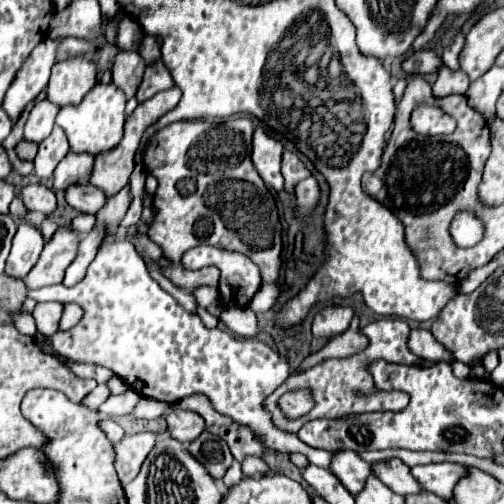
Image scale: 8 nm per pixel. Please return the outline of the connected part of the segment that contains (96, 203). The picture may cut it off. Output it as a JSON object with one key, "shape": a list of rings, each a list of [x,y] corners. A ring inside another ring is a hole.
{"shape":[[[70,185],[64,189],[64,197],[70,207],[82,213],[96,213],[106,203],[104,193],[92,185]]]}

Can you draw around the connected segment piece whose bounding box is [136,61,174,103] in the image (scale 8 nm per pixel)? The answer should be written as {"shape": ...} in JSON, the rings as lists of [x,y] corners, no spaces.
{"shape":[[[158,61],[152,67],[146,67],[142,85],[138,87],[138,93],[136,93],[138,103],[144,103],[144,101],[152,99],[156,93],[164,91],[166,89],[166,83],[168,83],[168,87],[174,85],[174,81],[172,81],[172,77],[170,77],[170,73],[168,73],[168,69],[164,67],[162,61]]]}

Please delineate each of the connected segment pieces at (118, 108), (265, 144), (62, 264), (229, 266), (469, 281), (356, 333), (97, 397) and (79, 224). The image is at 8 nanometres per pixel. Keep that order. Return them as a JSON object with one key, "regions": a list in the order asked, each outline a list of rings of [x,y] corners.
{"regions":[[[[96,83],[96,87],[88,93],[88,97],[84,97],[84,101],[78,107],[60,109],[60,113],[56,117],[56,125],[60,125],[64,129],[74,153],[88,153],[88,155],[96,157],[100,153],[108,153],[108,151],[116,149],[116,145],[120,143],[122,127],[126,121],[124,105],[126,105],[126,97],[116,85]]],[[[256,129],[252,139],[252,161],[262,181],[276,191],[284,187],[284,179],[280,173],[280,159],[282,159],[282,143],[266,135],[262,129]]],[[[58,229],[50,243],[46,243],[40,261],[26,275],[28,289],[58,285],[64,279],[66,267],[74,261],[78,249],[78,235],[72,229]]],[[[198,245],[190,251],[184,253],[182,257],[182,265],[184,269],[200,269],[204,265],[214,265],[222,271],[222,277],[220,277],[220,287],[218,287],[218,293],[220,293],[220,303],[222,305],[236,305],[236,307],[246,307],[250,303],[250,299],[254,297],[254,293],[260,289],[262,285],[262,275],[260,275],[260,269],[242,253],[236,253],[236,251],[226,251],[226,249],[220,249],[220,247],[210,247],[210,245]]],[[[490,261],[488,265],[484,265],[484,267],[480,267],[480,269],[476,269],[476,271],[472,271],[462,283],[460,283],[460,293],[472,293],[486,277],[490,277],[492,273],[494,273],[494,269],[496,269],[498,265],[496,265],[496,261]]],[[[355,315],[350,327],[342,335],[330,339],[318,353],[308,355],[295,371],[301,372],[307,370],[314,367],[314,365],[318,365],[318,363],[322,363],[324,359],[356,355],[356,353],[360,353],[360,349],[364,351],[366,345],[368,345],[368,339],[364,335],[360,335],[359,318]]],[[[98,385],[94,391],[90,391],[86,397],[84,397],[84,401],[82,401],[82,405],[84,407],[88,407],[88,409],[98,409],[106,399],[108,399],[108,387],[106,385]]],[[[78,215],[76,219],[72,219],[72,227],[78,233],[88,233],[94,227],[94,223],[96,223],[96,219],[92,215]]]]}

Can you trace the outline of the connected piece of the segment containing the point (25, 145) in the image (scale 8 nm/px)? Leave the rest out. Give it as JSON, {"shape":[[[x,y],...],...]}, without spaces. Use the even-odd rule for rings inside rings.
{"shape":[[[20,141],[16,145],[16,155],[24,161],[34,161],[36,157],[36,151],[38,151],[38,145],[32,145],[30,141]]]}

